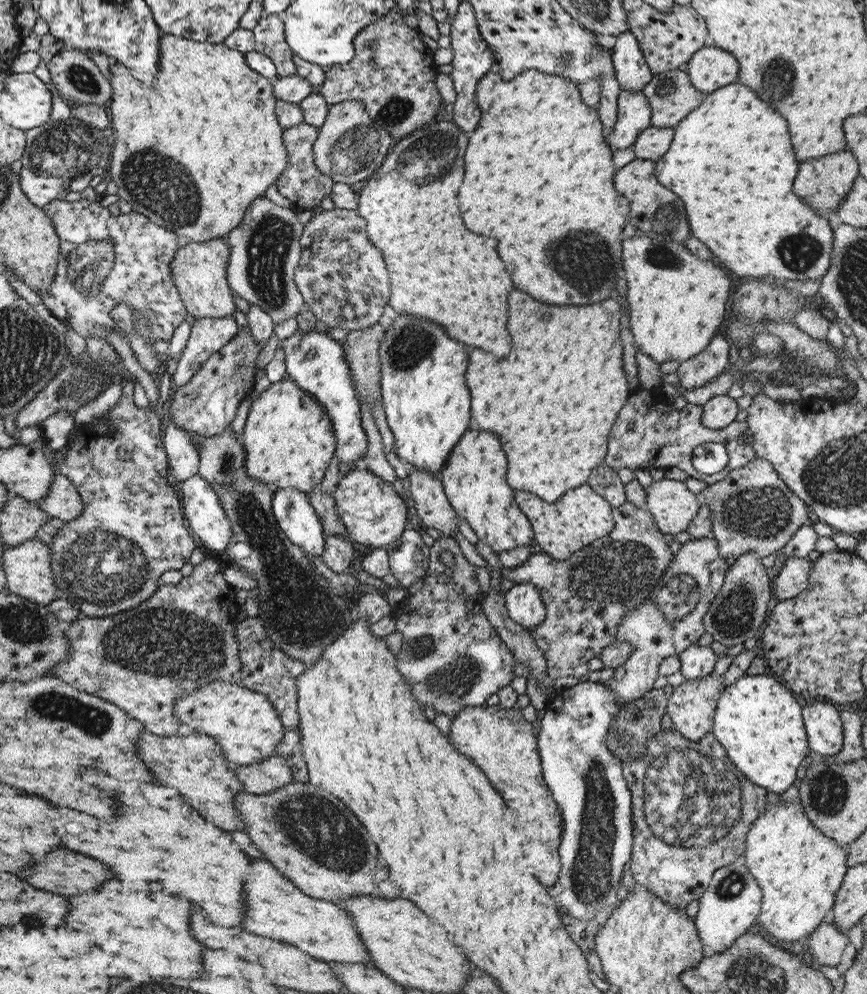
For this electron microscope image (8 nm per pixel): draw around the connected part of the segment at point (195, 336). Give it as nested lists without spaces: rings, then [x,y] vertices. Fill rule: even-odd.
[[[233,316],[195,319],[190,327],[189,337],[170,376],[172,388],[183,386],[209,355],[217,352],[238,331]]]

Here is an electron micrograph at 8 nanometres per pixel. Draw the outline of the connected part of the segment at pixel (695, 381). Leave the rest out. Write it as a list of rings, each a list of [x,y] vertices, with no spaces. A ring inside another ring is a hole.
[[[715,335],[699,354],[680,362],[676,371],[681,387],[679,390],[703,386],[727,370],[729,345],[727,337]]]

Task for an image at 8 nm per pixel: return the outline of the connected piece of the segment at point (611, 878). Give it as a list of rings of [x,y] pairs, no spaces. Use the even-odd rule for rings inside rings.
[[[580,681],[572,687],[555,691],[547,699],[536,732],[541,774],[561,816],[561,842],[557,845],[561,868],[555,882],[561,886],[561,892],[555,896],[556,904],[575,920],[589,922],[599,914],[605,914],[603,910],[615,907],[623,866],[631,856],[631,797],[619,760],[605,746],[607,729],[619,708],[621,704],[615,702],[615,694],[604,683]]]

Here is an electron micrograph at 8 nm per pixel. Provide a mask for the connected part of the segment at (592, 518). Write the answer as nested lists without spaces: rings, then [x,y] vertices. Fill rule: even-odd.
[[[587,484],[569,490],[555,503],[543,503],[529,492],[515,492],[514,502],[532,528],[534,549],[555,561],[569,559],[581,548],[607,535],[614,526],[613,507],[592,492]]]

